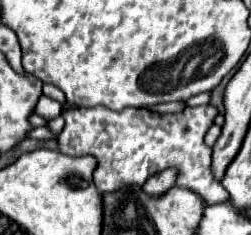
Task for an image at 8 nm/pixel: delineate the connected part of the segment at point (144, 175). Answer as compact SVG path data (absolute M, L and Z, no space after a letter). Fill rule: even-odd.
M209 104L185 108L179 114L153 114L143 108L125 108L113 112L109 108L79 108L65 112L65 128L59 134L59 150L67 156L93 156L97 168L93 182L99 192L115 192L121 184L145 184L145 180L169 166L179 170L177 186L189 188L203 196L207 204L229 200L225 188L211 174L211 148L203 142L205 132L213 124L217 110Z

